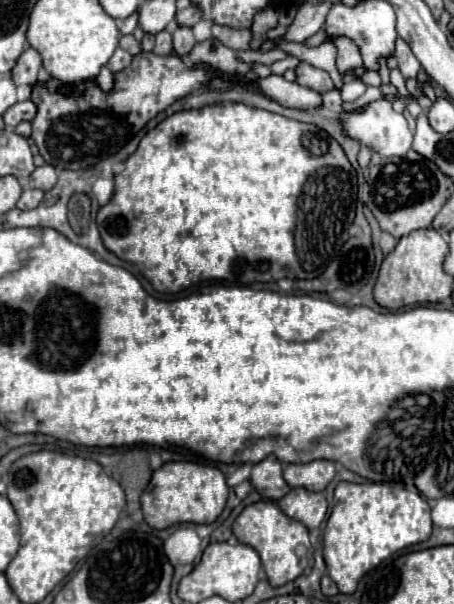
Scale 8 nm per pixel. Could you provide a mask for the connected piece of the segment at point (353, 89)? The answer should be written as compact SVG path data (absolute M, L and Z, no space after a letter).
M351 80L351 82L345 82L345 86L341 88L341 98L351 102L351 100L357 100L363 92L365 92L365 84L361 80Z

